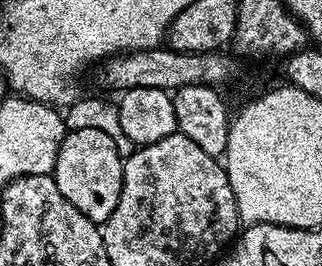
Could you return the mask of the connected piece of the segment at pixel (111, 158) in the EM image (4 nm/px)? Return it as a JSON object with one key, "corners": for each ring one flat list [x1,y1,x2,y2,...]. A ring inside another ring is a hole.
{"corners":[[74,130,68,132,61,148,58,150,54,175,58,182,58,190,86,218,95,224,103,225,105,220,114,214,114,206,118,206,118,198,122,194,122,178,124,177,124,160,118,154,110,134,102,134,102,130]]}

